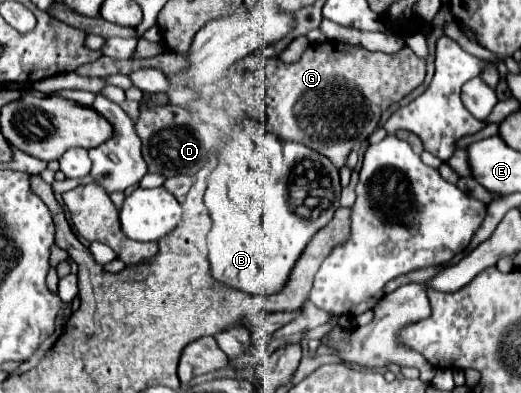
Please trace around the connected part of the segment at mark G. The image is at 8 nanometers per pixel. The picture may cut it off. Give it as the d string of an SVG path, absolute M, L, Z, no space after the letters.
M325 40L309 44L303 56L293 64L269 58L265 72L267 72L267 130L281 140L293 140L303 146L309 146L311 150L329 158L337 168L343 168L349 152L375 132L381 114L423 82L425 60L415 56L407 46L403 46L397 54L383 54L363 50L361 46L347 46L343 42Z

